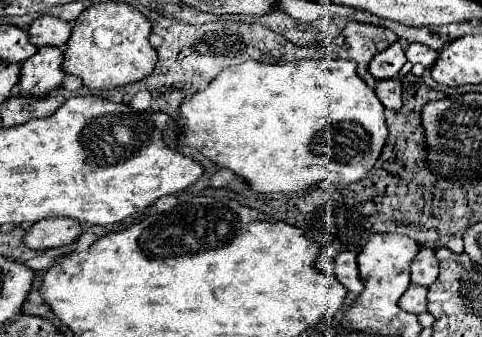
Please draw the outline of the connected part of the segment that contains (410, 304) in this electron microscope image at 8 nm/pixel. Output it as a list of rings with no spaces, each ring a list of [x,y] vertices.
[[[411,285],[405,293],[403,299],[399,301],[399,307],[405,307],[409,313],[425,313],[427,311],[427,287],[417,287]]]

